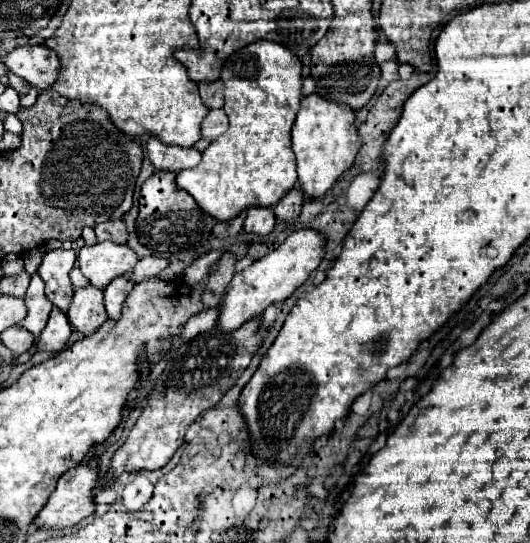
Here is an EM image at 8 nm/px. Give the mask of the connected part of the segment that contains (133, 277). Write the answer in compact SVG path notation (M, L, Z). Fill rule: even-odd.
M144 257L144 259L138 259L138 263L132 269L132 273L126 273L126 277L132 283L142 283L146 279L158 277L158 273L162 269L166 269L166 267L168 267L168 261L166 259L160 259L160 257Z

